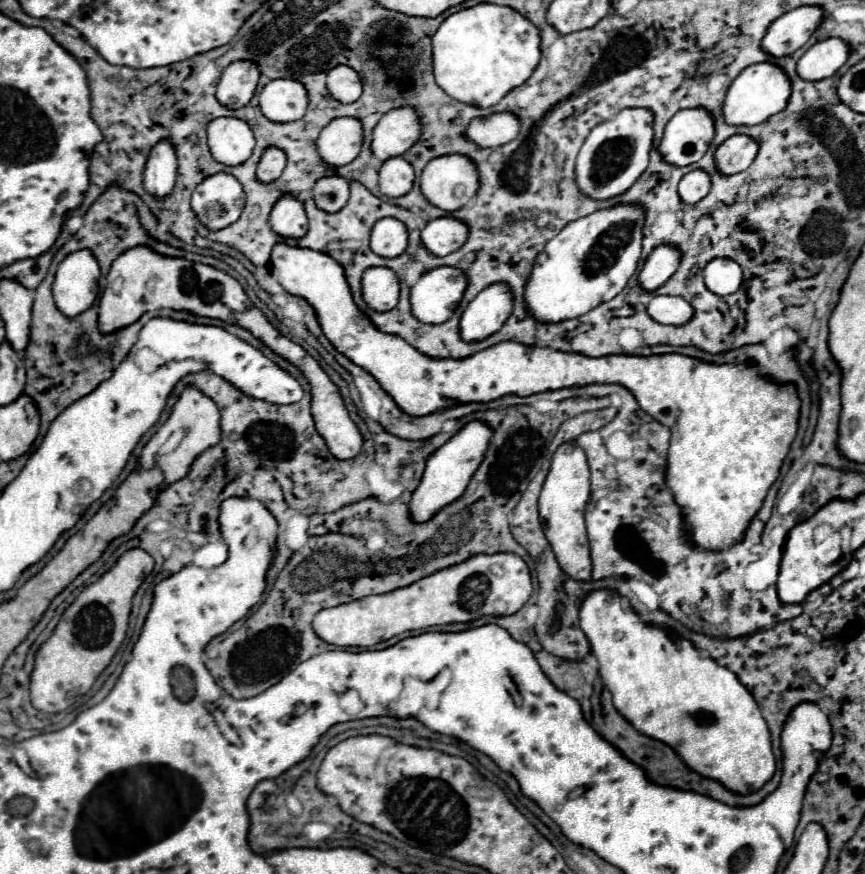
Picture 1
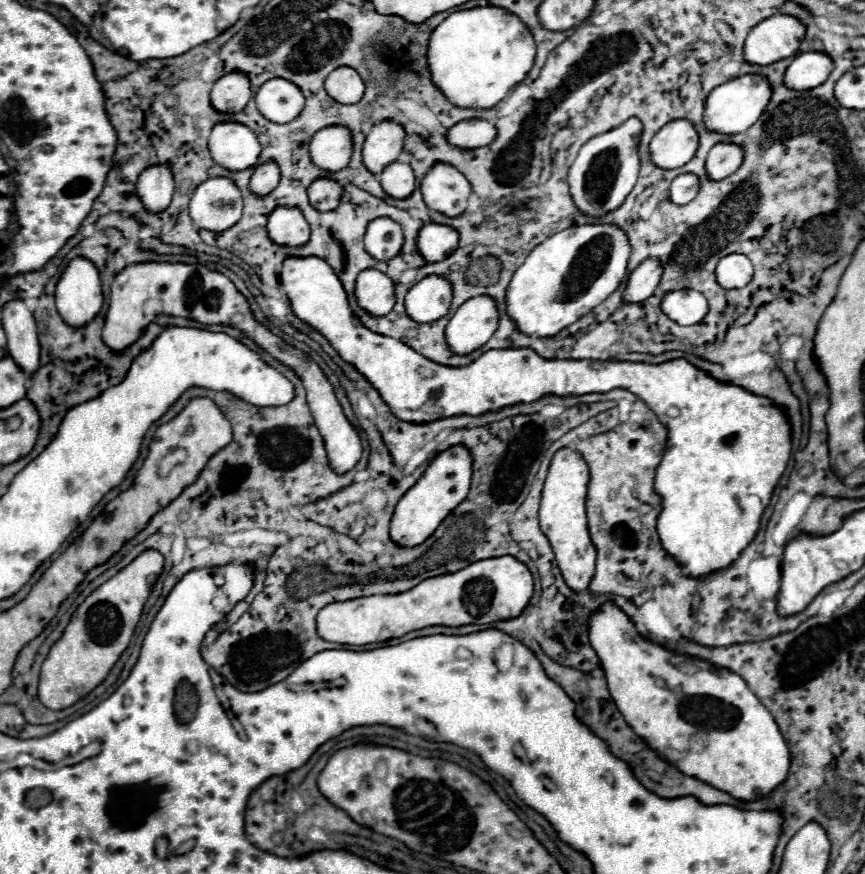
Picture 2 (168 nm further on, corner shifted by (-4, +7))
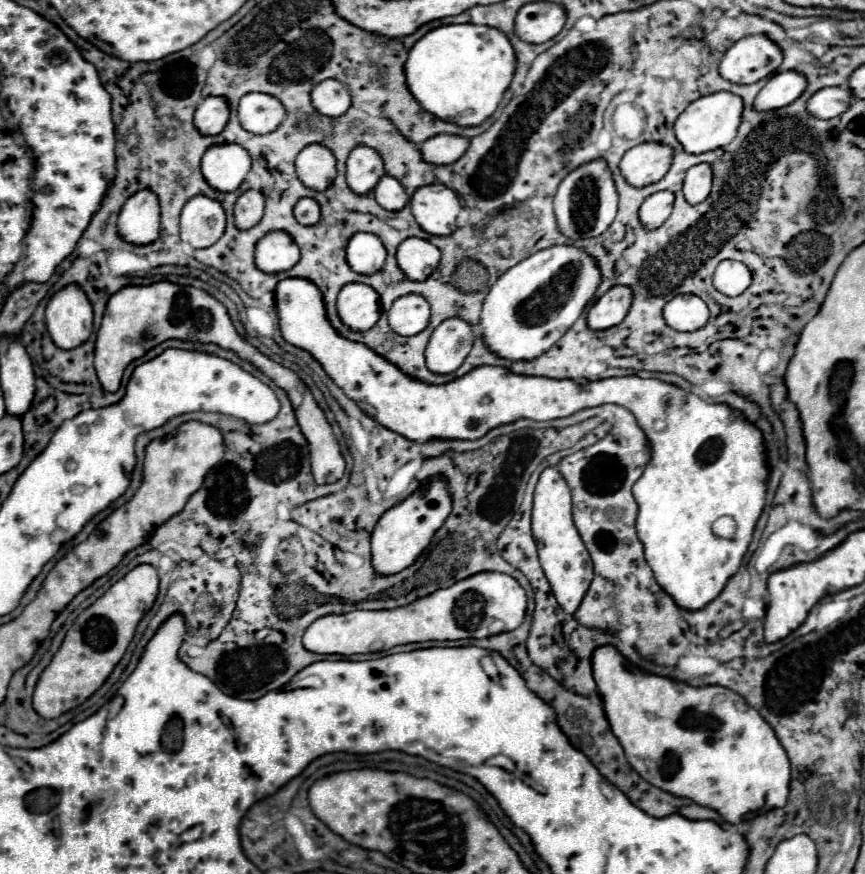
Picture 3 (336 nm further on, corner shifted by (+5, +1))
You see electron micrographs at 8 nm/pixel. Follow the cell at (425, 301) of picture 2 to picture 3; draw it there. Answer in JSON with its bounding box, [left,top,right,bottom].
[388,294,430,336]

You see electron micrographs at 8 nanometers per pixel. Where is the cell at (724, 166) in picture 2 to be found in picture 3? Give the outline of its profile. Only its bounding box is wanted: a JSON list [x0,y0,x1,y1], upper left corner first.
[684,162,712,204]

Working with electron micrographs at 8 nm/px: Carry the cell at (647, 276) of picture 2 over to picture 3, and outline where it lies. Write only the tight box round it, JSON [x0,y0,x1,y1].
[588,284,632,330]

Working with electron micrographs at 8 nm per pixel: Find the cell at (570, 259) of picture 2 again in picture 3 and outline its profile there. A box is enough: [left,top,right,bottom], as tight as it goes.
[480,244,600,360]

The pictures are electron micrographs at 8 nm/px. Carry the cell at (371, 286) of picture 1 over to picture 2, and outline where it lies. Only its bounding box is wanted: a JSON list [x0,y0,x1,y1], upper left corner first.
[355,270,395,316]

